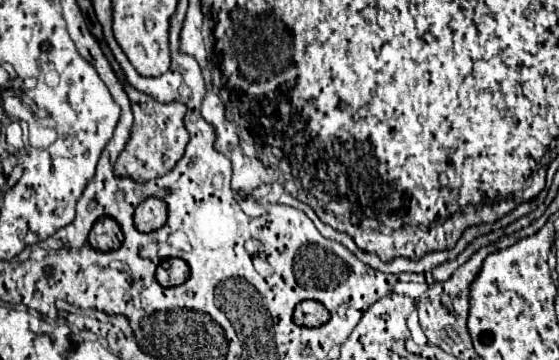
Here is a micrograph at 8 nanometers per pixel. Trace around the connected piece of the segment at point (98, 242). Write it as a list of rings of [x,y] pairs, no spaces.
[[[101,217],[89,233],[89,243],[97,251],[117,249],[123,243],[123,233],[119,223],[113,217]]]

